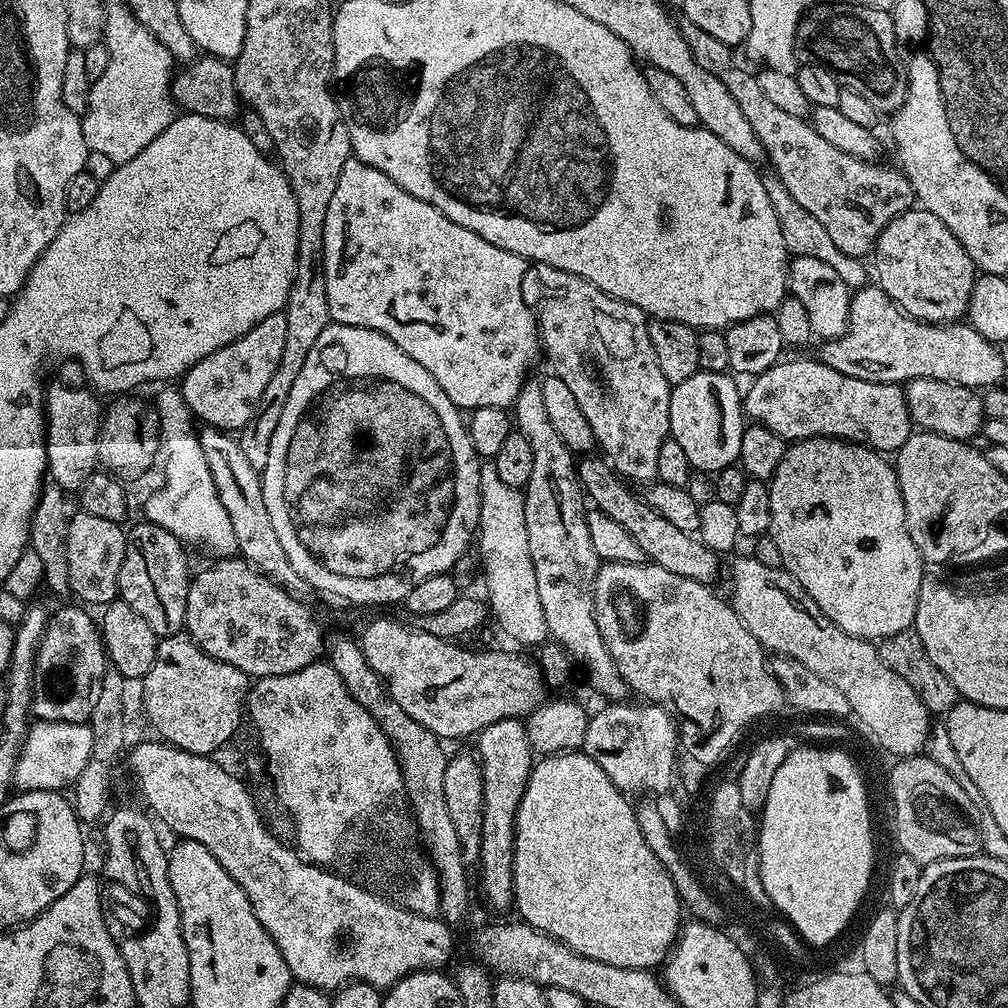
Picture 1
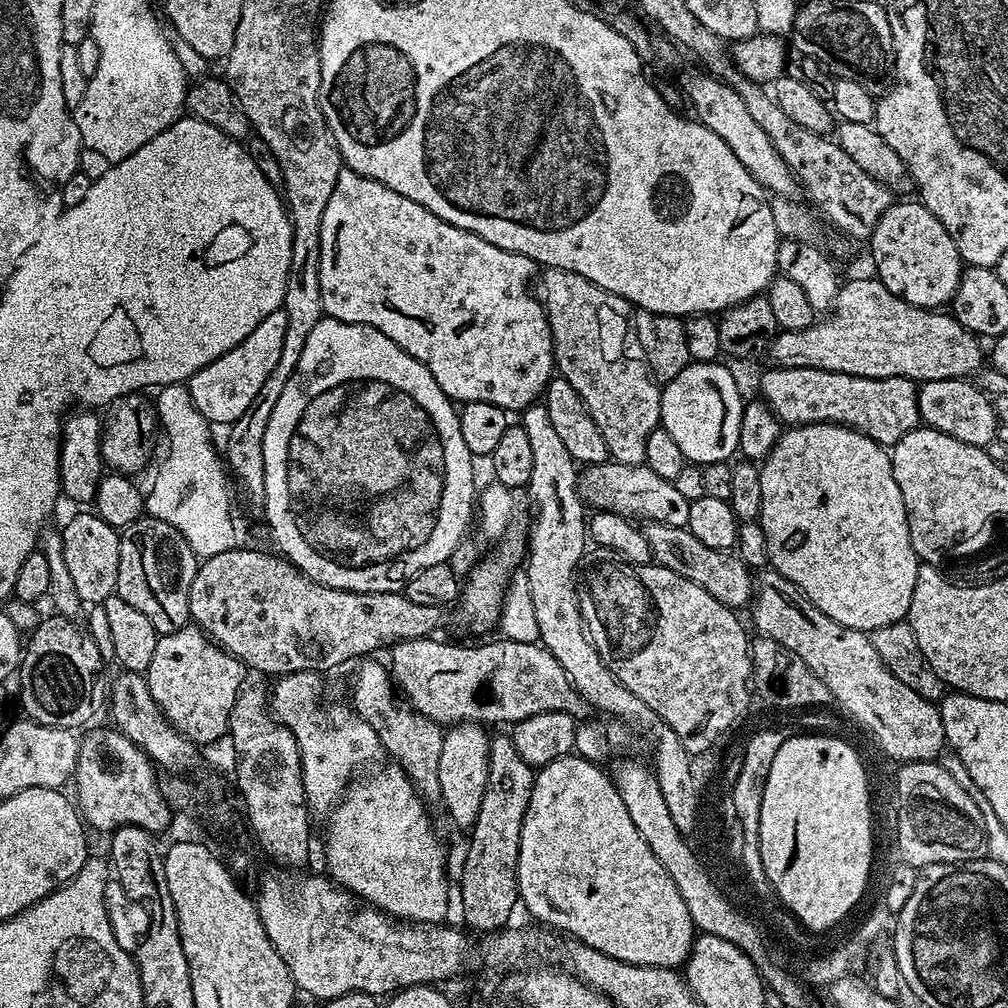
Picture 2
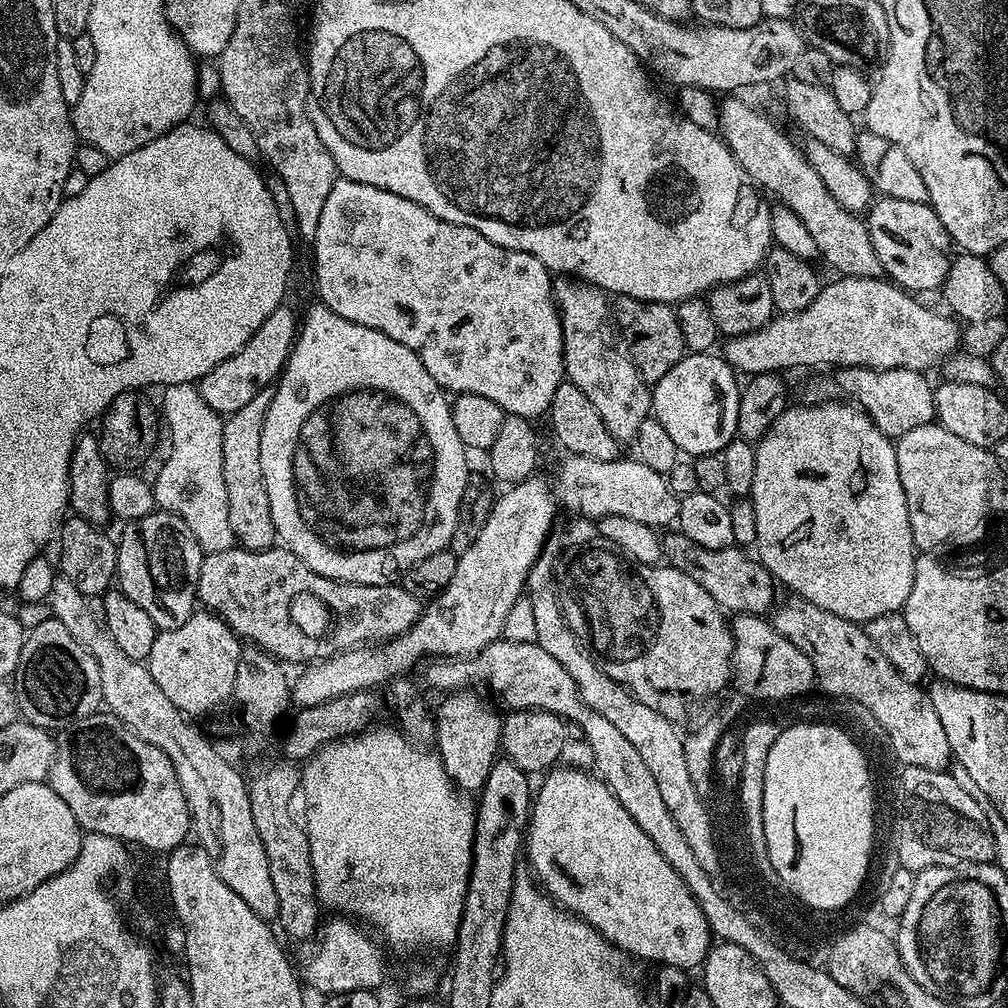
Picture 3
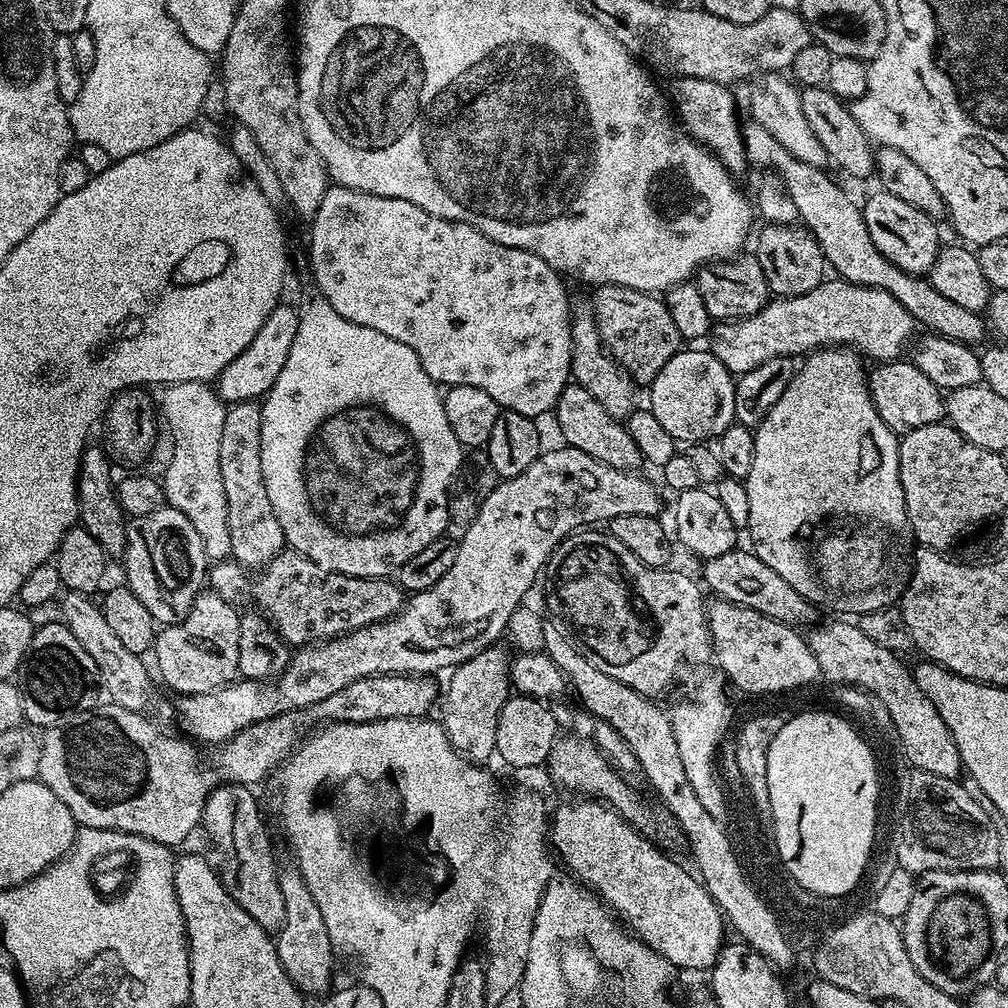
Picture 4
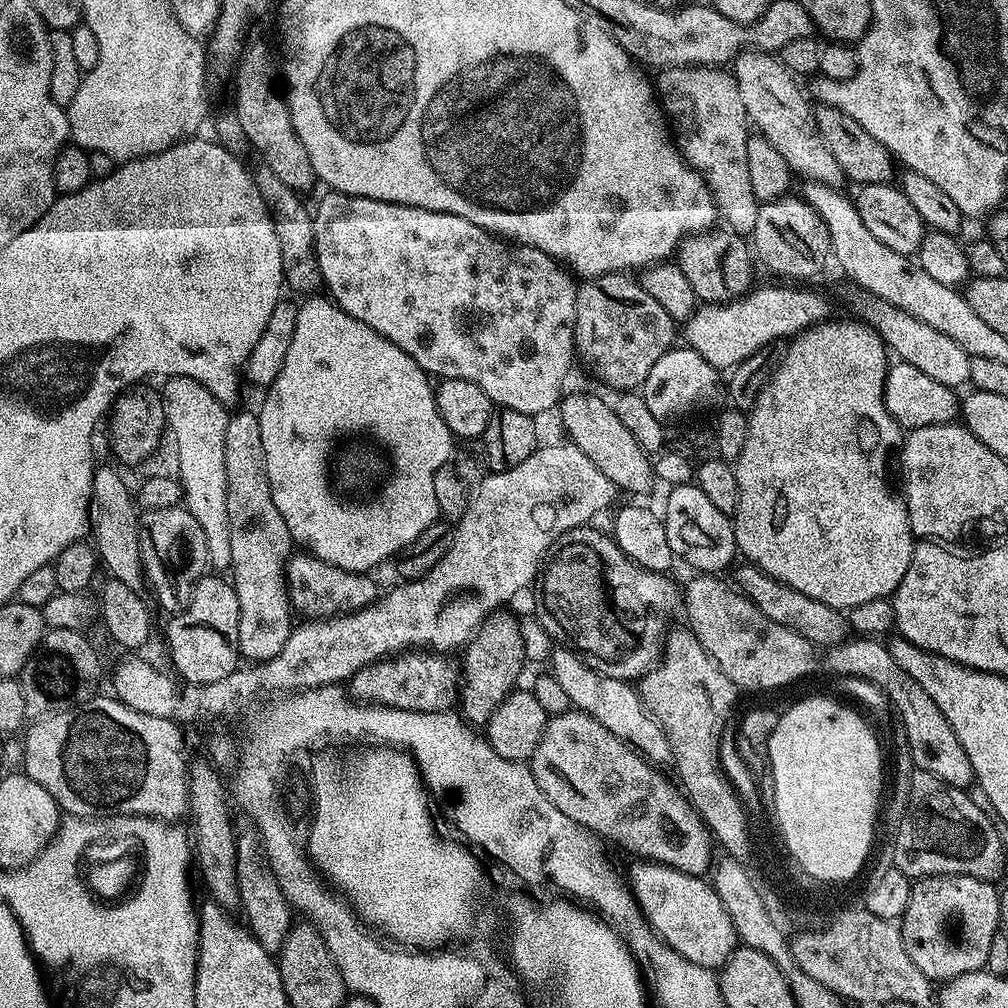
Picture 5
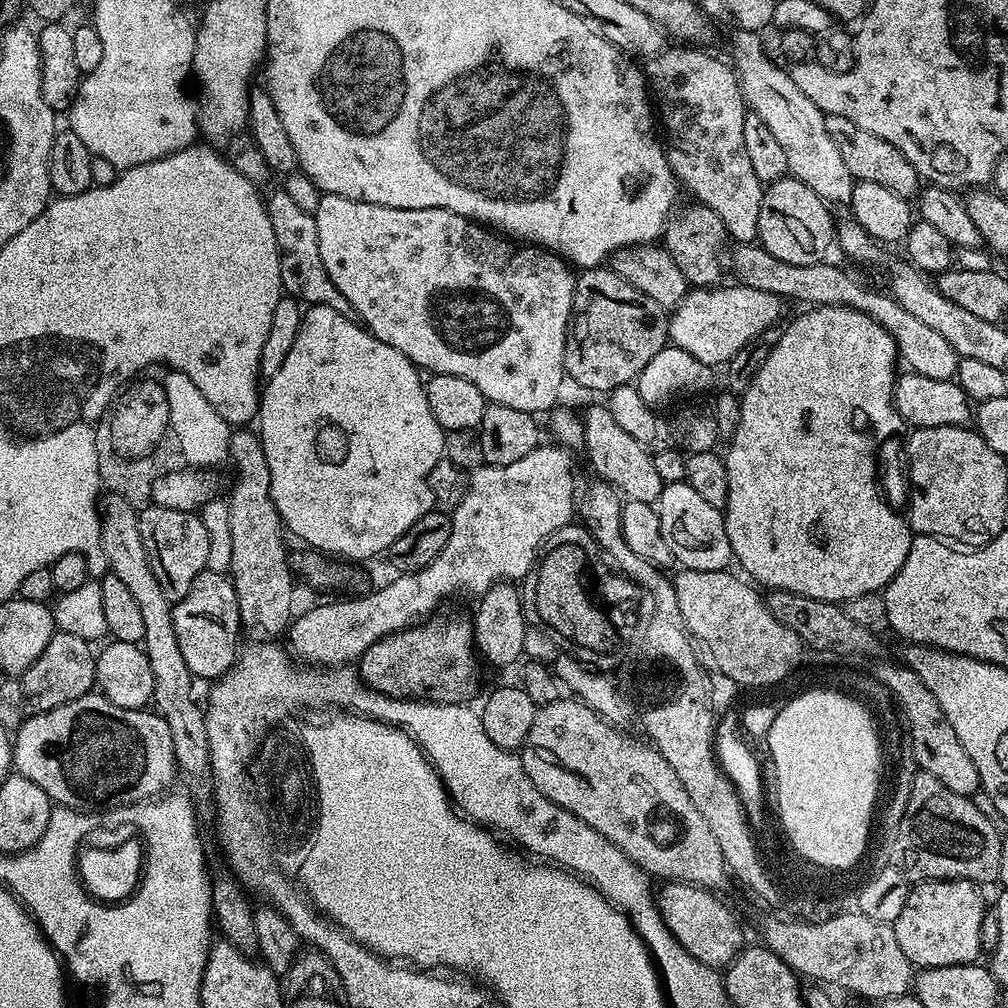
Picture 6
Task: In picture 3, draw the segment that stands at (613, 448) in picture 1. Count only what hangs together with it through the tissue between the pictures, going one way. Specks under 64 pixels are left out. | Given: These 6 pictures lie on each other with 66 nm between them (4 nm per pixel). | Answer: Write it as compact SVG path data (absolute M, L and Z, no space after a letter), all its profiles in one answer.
M575 278L557 279L552 285L552 294L556 297L556 307L560 309L560 325L564 339L564 371L567 379L574 386L578 386L578 390L582 390L586 398L590 398L590 406L598 410L598 418L602 418L606 430L610 430L610 434L614 434L616 440L635 441L638 426L642 426L642 422L652 416L652 389L641 378L631 359L621 349L621 353L616 349L618 332L614 327L614 312L610 307L609 297L603 288L595 288L585 280Z

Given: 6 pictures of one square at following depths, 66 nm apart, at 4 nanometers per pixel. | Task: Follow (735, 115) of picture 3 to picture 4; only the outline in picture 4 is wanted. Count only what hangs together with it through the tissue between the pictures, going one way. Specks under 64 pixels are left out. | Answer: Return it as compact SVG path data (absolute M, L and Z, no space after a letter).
M745 123L742 131L749 165L756 167L757 164L758 167L764 168L760 170L771 170L780 177L794 202L799 223L811 232L822 250L827 267L831 271L833 268L836 271L833 273L839 279L849 280L852 284L867 288L881 288L886 290L886 294L894 294L894 298L898 298L898 302L902 302L902 306L910 310L919 325L924 327L925 324L928 327L925 329L929 333L970 345L975 345L976 340L983 338L986 324L981 313L965 310L962 306L950 302L950 298L942 298L942 294L938 294L938 290L934 290L934 286L929 284L927 279L921 278L915 272L907 272L894 266L894 262L887 260L876 249L870 239L870 230L866 230L866 218L861 205L855 204L830 180L824 168L799 161L760 124Z

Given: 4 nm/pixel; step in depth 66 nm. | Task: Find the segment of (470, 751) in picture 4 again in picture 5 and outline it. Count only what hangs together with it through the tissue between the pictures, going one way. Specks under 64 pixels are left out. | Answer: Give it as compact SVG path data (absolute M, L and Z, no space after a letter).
M499 609L493 612L484 620L483 626L476 635L468 642L465 647L464 662L460 664L460 695L458 706L461 715L467 723L477 726L485 725L493 714L493 710L501 704L509 692L515 687L514 682L517 680L523 666L526 666L525 650L518 618L508 612L507 609Z

